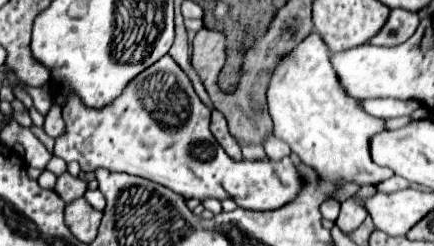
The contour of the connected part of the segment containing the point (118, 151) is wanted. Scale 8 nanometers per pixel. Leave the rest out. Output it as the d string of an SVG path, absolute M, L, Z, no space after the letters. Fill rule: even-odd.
M163 55L157 63L147 67L143 73L139 73L125 89L123 93L109 105L95 109L87 107L79 95L67 95L65 106L62 109L62 117L65 122L65 133L55 139L53 155L65 159L65 161L77 161L83 171L95 171L97 167L105 167L109 171L125 171L131 175L145 177L149 181L155 181L159 185L169 187L171 191L183 195L185 199L235 199L235 203L243 209L253 211L267 211L277 209L285 205L289 199L293 199L301 189L301 177L295 171L295 165L289 157L281 161L233 161L217 143L217 139L209 131L209 119L211 111L201 103L195 91L191 91L191 81L177 67L171 55ZM137 95L149 95L149 111L141 107L141 99Z

